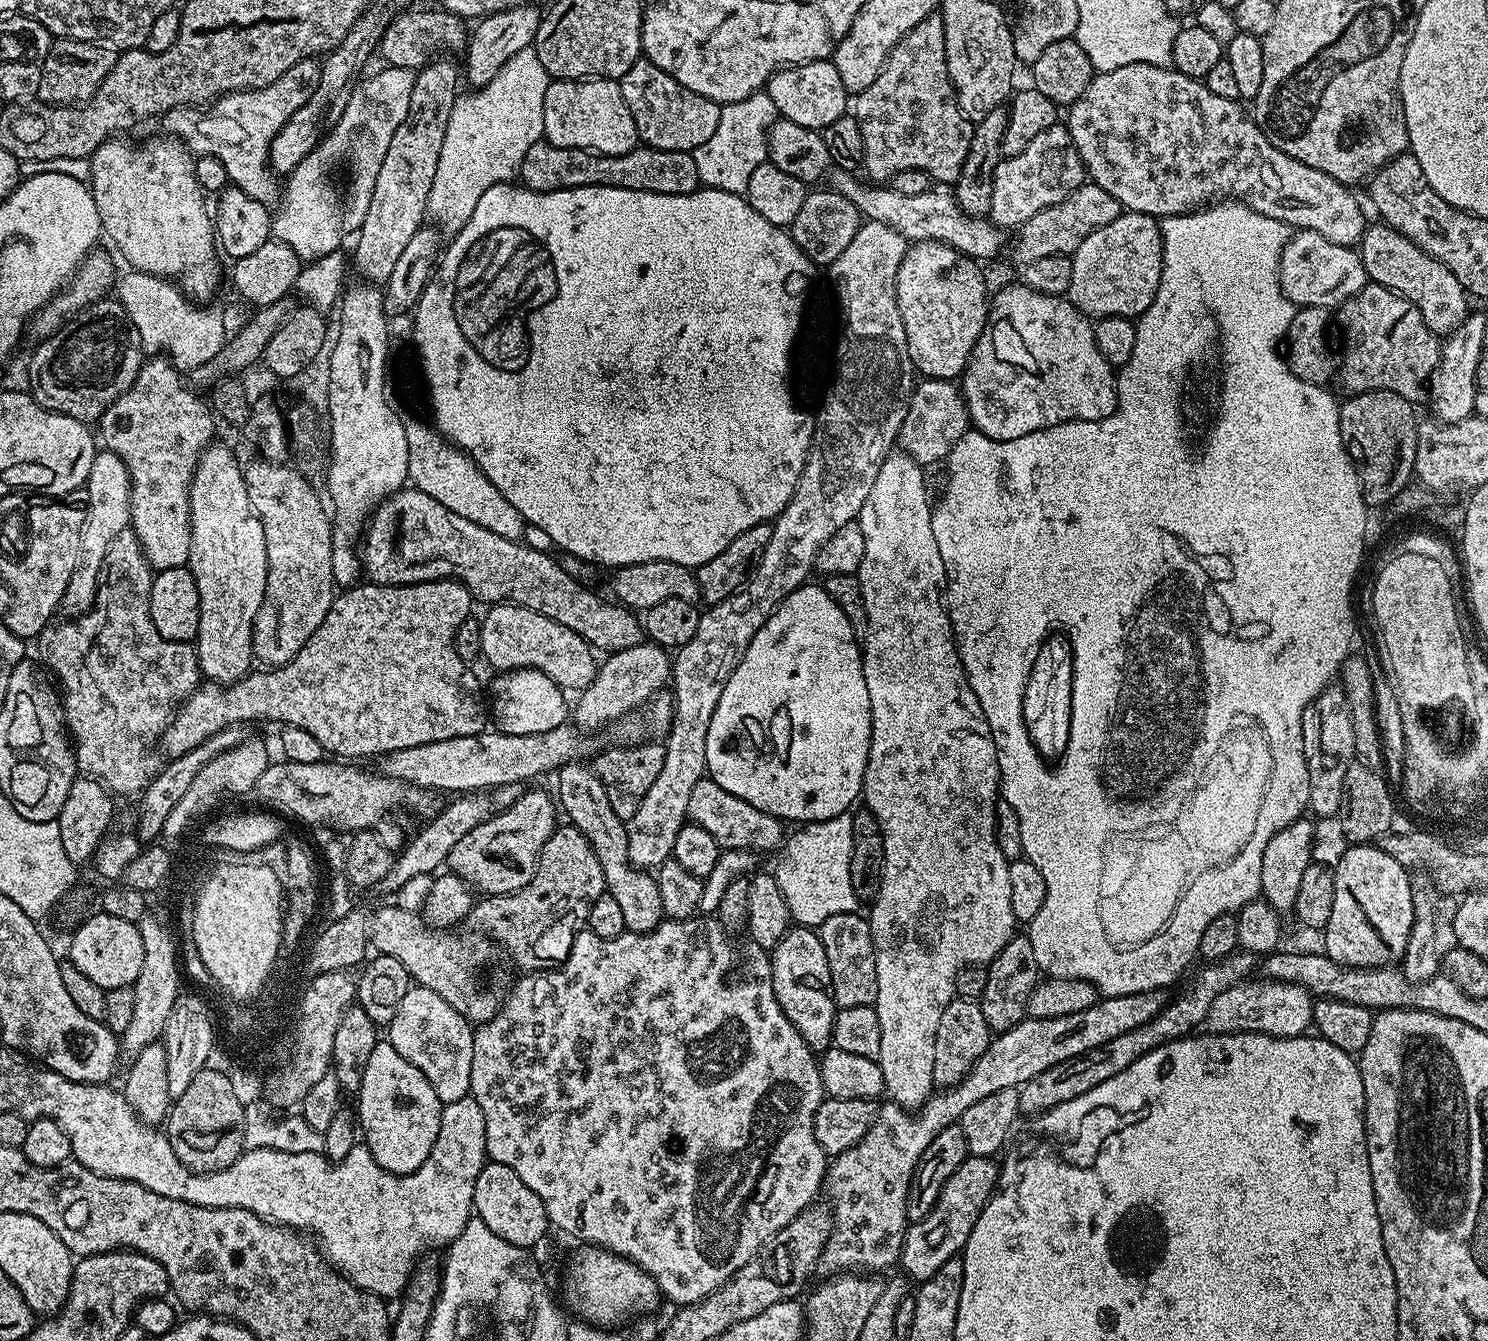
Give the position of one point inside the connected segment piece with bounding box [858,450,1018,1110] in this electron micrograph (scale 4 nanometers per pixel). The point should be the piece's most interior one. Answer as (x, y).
(932, 779)

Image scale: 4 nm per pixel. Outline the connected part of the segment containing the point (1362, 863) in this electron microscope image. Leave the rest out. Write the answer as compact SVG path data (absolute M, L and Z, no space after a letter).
M1353 844L1345 847L1340 861L1334 864L1334 910L1330 910L1330 922L1322 929L1323 951L1330 959L1348 968L1374 968L1392 966L1403 961L1406 942L1414 926L1414 884L1408 881L1409 869L1390 858L1379 846Z

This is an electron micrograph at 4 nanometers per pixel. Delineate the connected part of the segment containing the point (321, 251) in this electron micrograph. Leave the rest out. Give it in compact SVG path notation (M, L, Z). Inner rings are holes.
M384 66L381 72L366 77L364 81L361 79L353 87L342 118L287 177L288 189L285 192L283 189L280 213L277 211L272 221L272 236L290 246L301 261L320 259L341 247L345 243L344 232L359 229L366 218L386 149L395 130L406 118L415 78L413 69ZM343 160L348 167L348 193L344 196L344 213L340 216L331 190L324 188L328 184L324 175Z

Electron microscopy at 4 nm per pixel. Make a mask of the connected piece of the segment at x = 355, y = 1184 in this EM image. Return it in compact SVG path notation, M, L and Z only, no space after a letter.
M466 1095L458 1102L441 1107L438 1138L426 1162L410 1174L396 1176L382 1170L363 1142L357 1142L346 1158L336 1163L319 1151L283 1152L273 1148L250 1148L244 1150L228 1169L212 1173L208 1184L220 1184L224 1196L208 1196L208 1208L250 1210L260 1220L279 1224L281 1228L291 1228L301 1234L313 1232L308 1234L318 1241L323 1259L355 1288L381 1298L396 1298L408 1285L427 1248L443 1249L462 1234L474 1212L474 1182L484 1169L487 1155L486 1118L482 1106L478 1106L471 1095Z

